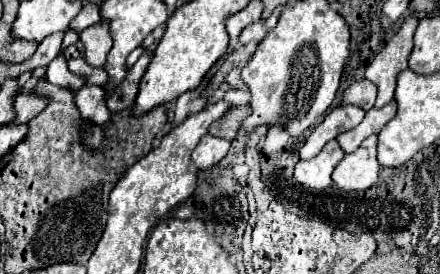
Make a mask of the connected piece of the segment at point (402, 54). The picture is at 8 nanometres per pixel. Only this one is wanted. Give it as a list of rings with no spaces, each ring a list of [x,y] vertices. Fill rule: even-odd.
[[[406,18],[396,36],[374,56],[374,60],[366,68],[366,78],[374,82],[378,88],[378,98],[374,104],[376,108],[382,108],[394,100],[396,78],[402,70],[408,68],[408,56],[414,46],[412,38],[416,26],[418,26],[416,18]]]

